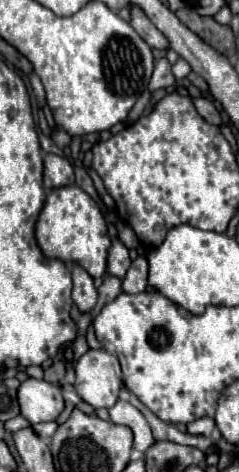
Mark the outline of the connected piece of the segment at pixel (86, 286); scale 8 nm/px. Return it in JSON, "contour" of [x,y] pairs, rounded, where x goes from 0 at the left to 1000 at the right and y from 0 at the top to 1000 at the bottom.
{"contour":[[[310,559],[310,568],[301,568],[301,593],[310,593],[301,636],[318,640],[318,648],[343,661],[385,657],[393,644],[402,644],[402,606],[393,606],[385,585],[335,559]]]}

